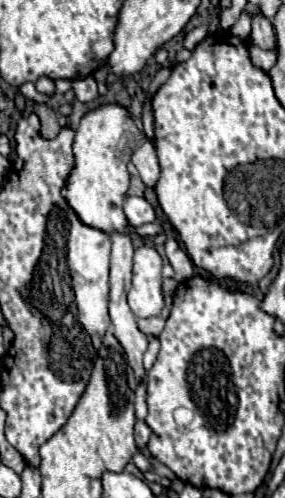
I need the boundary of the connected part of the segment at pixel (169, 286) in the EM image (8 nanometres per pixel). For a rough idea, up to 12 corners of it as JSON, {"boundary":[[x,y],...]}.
{"boundary":[[175,279],[163,280],[164,309],[161,316],[167,320],[178,286]]}

